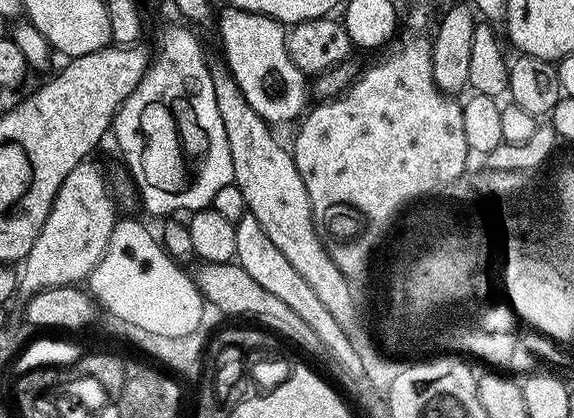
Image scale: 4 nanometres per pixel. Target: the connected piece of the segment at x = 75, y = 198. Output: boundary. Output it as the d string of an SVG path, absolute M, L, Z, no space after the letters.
M93 162L74 166L62 182L58 194L52 203L50 214L34 242L30 254L18 272L18 288L25 297L52 287L75 285L78 280L87 281L96 263L104 257L110 234L114 230L118 213L112 205L113 193L109 181L100 173L100 168Z

